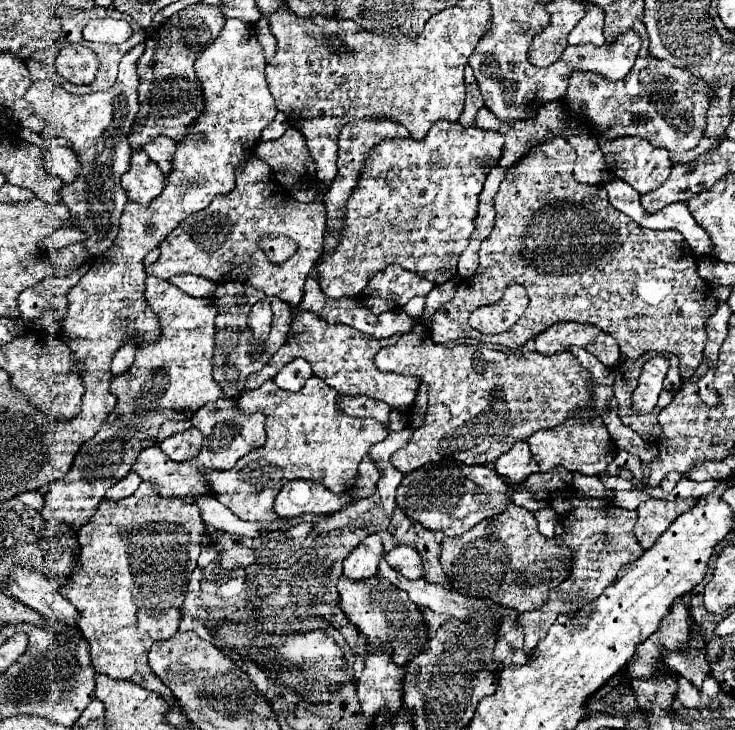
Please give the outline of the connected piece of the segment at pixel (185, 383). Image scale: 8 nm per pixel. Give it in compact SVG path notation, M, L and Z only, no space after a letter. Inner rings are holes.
M154 275L146 277L144 297L146 297L146 305L150 307L150 311L156 311L162 333L158 335L158 339L154 343L140 343L140 347L136 349L134 365L128 371L124 371L122 375L112 377L110 391L112 391L112 395L116 395L118 403L116 403L114 411L108 413L100 431L80 447L68 475L64 479L56 481L52 485L52 489L45 494L44 509L42 509L41 515L44 519L48 519L48 523L62 523L62 525L74 525L74 527L82 527L84 523L88 523L92 519L98 503L104 499L106 489L110 489L114 483L118 483L122 477L126 477L130 473L130 469L142 449L152 447L156 443L158 429L164 421L192 419L192 415L200 407L204 407L210 401L216 401L222 393L218 383L214 381L214 363L212 363L214 353L220 349L216 345L218 329L216 329L214 321L222 313L214 305L214 299L212 297L202 297L202 299L190 297L184 291L180 291L178 287L174 287L170 281L158 279Z

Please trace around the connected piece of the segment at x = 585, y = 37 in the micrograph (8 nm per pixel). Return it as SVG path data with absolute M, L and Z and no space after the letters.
M588 3L584 19L572 29L572 33L568 35L568 43L570 45L582 45L582 43L604 45L606 39L602 35L602 25L604 25L604 11L594 3Z

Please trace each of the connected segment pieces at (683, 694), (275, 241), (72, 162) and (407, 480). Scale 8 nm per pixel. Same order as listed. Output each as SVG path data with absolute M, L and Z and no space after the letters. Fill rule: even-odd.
M674 675L678 689L676 689L676 699L680 701L680 705L684 705L686 709L698 709L700 707L700 691L694 683L690 683L688 679Z
M274 235L264 237L260 241L260 247L268 253L272 263L282 263L296 251L296 243L292 243L288 237L274 237Z
M48 147L44 153L46 169L54 175L58 175L64 183L70 183L80 173L80 163L70 147Z
M456 459L426 463L424 467L410 471L408 475L404 475L396 493L398 507L412 521L430 531L442 531L444 535L452 537L462 535L482 519L504 511L508 501L508 483L500 475L496 475L494 469L484 465L466 465Z

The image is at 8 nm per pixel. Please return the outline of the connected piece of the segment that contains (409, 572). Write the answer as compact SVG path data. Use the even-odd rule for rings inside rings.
M396 545L392 551L384 555L386 563L400 571L406 579L420 579L422 577L422 563L424 559L418 555L416 549L408 545Z

